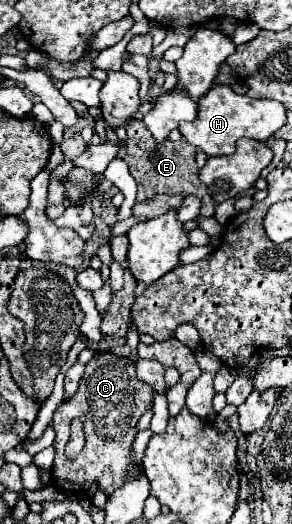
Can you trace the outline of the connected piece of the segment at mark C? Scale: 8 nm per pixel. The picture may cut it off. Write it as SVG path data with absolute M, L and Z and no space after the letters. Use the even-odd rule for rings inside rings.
M112 350L96 352L94 358L86 364L86 372L82 376L78 392L70 400L62 402L52 416L52 426L56 432L52 444L56 450L54 466L50 472L52 484L66 494L74 494L88 490L96 482L98 488L110 496L124 482L140 476L142 472L126 474L130 466L128 456L136 438L136 424L140 416L152 408L152 400L154 390L150 390L150 386L146 386L146 382L138 380L136 376L136 360L116 356ZM72 418L80 418L84 422L86 444L74 460L68 460L64 448L70 438L69 426Z

